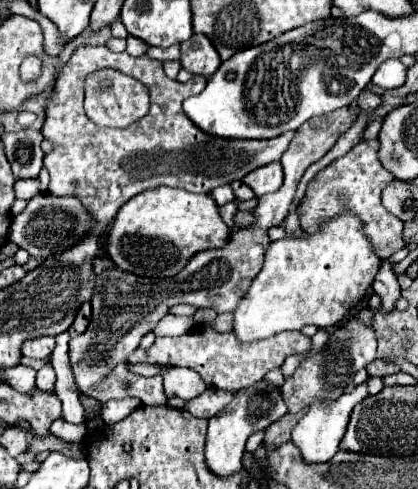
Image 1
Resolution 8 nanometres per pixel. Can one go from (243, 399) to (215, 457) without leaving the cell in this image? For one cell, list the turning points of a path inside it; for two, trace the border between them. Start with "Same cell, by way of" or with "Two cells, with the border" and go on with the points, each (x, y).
Same cell, by way of (225, 434)

